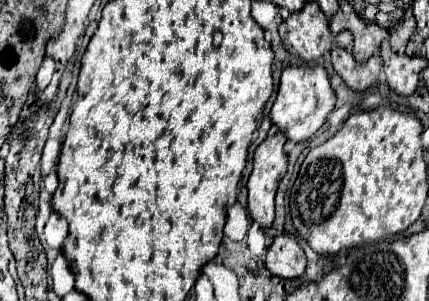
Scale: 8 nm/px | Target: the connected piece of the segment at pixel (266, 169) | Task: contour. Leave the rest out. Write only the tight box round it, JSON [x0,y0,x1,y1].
[249,132,287,230]

